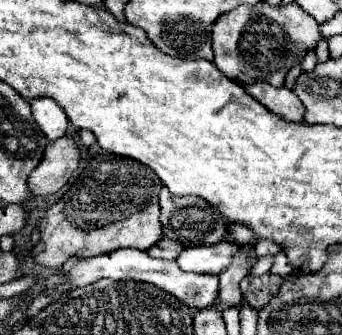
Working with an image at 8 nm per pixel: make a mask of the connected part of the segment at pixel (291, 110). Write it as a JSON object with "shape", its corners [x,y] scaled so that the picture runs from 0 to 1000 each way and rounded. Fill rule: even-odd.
{"shape":[[[719,248],[713,254],[719,278],[731,278],[743,296],[754,296],[772,319],[784,319],[789,331],[801,331],[807,343],[825,343],[842,361],[883,361],[889,343],[889,313],[877,307],[877,296],[854,278],[854,266],[842,260],[795,260],[789,248]]]}

